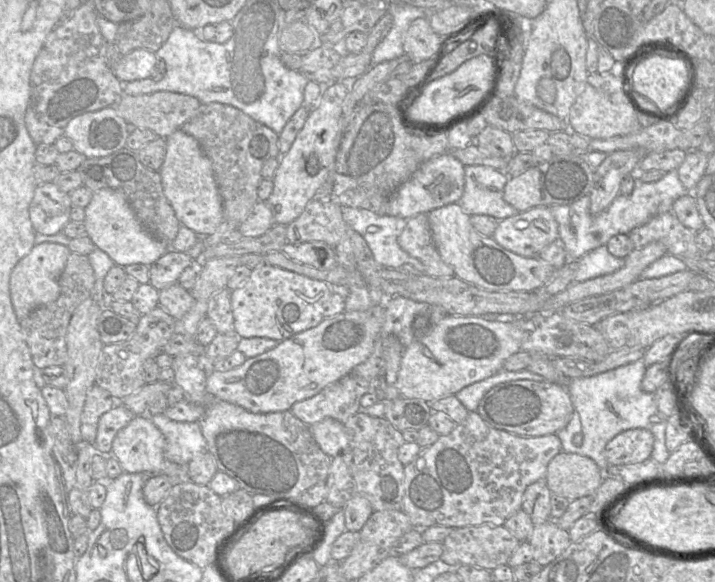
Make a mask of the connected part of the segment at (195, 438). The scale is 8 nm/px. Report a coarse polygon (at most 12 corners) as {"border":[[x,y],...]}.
{"border":[[149,417],[165,437],[167,460],[187,465],[207,450],[199,422]]}

